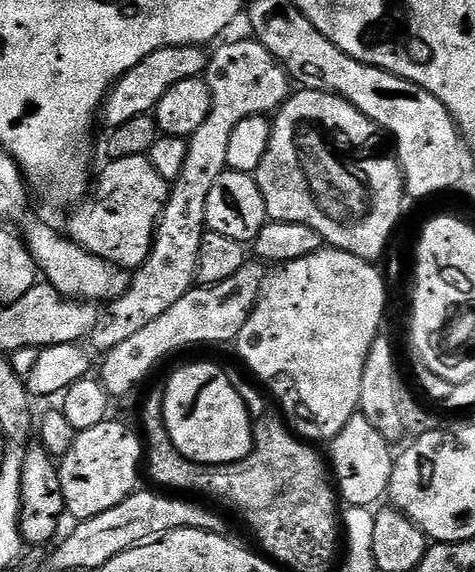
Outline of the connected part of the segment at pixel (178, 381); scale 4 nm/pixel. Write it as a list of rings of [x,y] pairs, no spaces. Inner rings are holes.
[[[187,365],[163,389],[163,418],[169,439],[181,455],[202,465],[246,461],[253,448],[253,418],[237,395],[235,382],[215,365]]]

